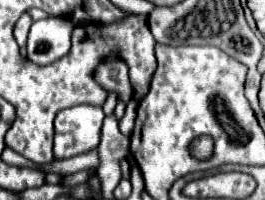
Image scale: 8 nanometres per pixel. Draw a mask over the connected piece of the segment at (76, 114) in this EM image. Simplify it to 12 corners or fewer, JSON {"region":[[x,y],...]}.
{"region":[[73,106],[55,118],[55,156],[100,143],[105,114]]}

